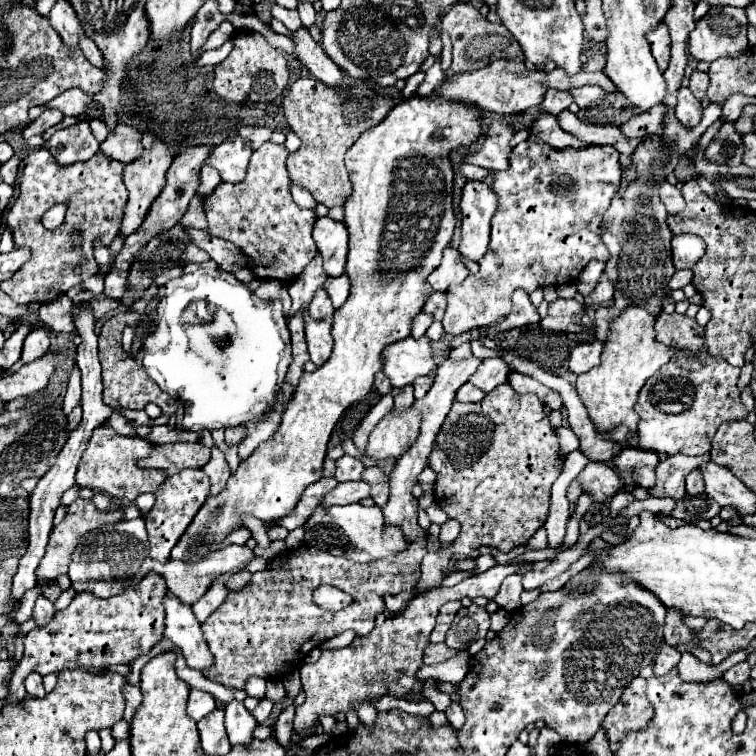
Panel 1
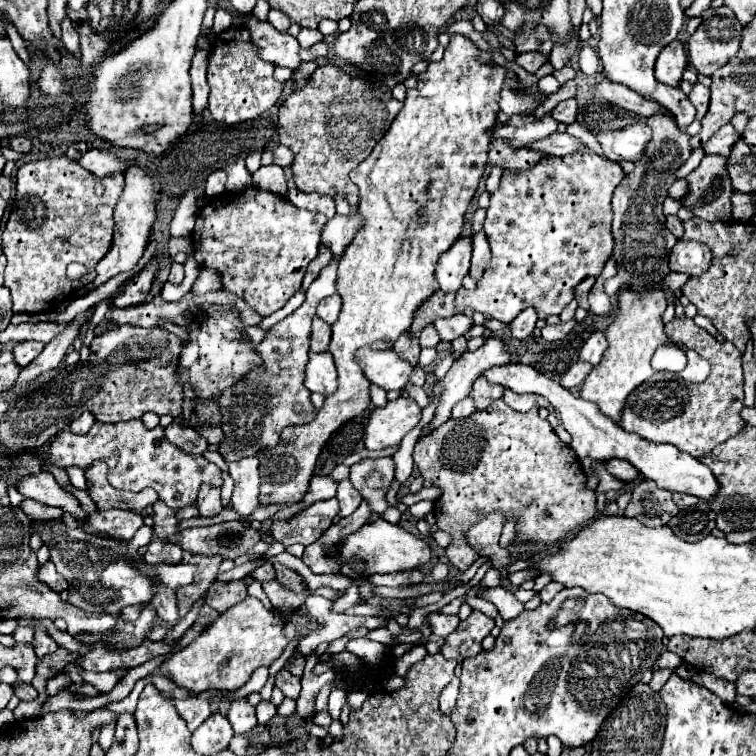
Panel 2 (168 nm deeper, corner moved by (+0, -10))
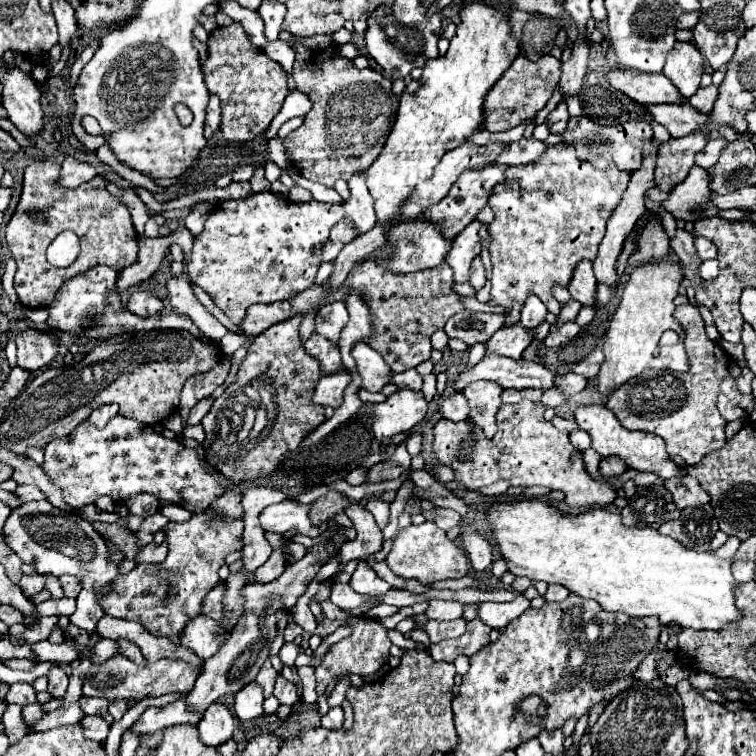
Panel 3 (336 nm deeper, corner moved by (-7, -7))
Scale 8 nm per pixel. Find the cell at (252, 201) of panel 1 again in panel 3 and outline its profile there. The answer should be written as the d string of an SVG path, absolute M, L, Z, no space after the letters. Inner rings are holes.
M273 191L253 193L245 199L221 201L205 221L203 233L195 237L191 259L187 263L189 279L197 283L235 325L241 325L249 305L285 301L313 285L315 273L321 265L323 245L329 239L331 227L341 219L343 207L337 203L293 203L283 195L275 195Z

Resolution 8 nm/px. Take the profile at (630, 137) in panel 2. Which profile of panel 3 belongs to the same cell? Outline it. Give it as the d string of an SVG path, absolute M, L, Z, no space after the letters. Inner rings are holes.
M571 117L567 129L563 131L563 141L577 147L577 157L591 161L599 169L617 165L619 169L635 171L643 161L643 143L649 139L653 139L653 129L647 121L627 121L623 125L605 127L587 117Z

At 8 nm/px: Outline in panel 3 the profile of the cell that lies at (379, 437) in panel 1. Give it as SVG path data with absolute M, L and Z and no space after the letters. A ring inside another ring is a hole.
M399 389L387 401L373 407L373 433L377 441L387 441L393 435L411 431L427 415L423 393Z

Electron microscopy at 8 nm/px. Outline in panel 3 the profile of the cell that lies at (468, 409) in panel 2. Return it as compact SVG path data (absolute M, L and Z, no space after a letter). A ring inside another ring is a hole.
M453 393L449 395L445 401L443 401L443 407L441 407L441 413L445 419L451 419L451 421L463 421L469 417L469 403L467 403L467 397L463 393Z

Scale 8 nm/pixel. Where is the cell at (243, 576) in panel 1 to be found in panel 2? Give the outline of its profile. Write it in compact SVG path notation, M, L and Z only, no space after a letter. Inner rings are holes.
M242 580L238 582L228 582L228 584L222 584L222 582L214 582L208 592L206 592L206 604L210 604L212 608L216 608L218 612L226 612L230 610L232 606L236 606L236 602L244 600L248 596L246 592L246 586Z

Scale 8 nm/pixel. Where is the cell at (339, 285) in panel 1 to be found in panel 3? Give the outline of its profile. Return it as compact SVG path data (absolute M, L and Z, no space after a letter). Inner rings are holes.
M333 301L319 309L319 313L315 317L315 331L335 343L347 321L349 321L349 313L345 309L345 303Z

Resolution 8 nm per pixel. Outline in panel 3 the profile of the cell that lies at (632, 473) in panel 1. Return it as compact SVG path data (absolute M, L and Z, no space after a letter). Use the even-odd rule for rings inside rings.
M605 457L605 459L601 459L601 463L599 463L599 469L601 469L601 473L605 475L605 477L617 477L617 475L621 475L623 471L627 471L627 465L623 463L623 459L615 459L615 457Z

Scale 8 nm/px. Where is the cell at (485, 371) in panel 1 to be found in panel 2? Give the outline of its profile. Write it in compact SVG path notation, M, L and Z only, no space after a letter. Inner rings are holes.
M482 376L476 378L476 382L472 384L470 390L470 398L476 404L476 410L486 410L488 404L492 404L494 400L498 400L502 396L504 388L502 386L492 386L490 382L486 382Z

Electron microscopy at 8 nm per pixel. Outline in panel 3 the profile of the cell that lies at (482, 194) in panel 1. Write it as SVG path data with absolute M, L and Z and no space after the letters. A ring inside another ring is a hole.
M475 257L473 265L471 265L471 279L469 279L469 283L473 285L475 291L479 291L485 285L485 281L487 281L485 279L485 265L483 265L481 257Z

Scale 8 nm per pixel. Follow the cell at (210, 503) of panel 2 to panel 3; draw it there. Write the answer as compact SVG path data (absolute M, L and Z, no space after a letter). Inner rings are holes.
M211 511L193 513L185 523L169 523L165 531L169 555L157 565L161 573L153 575L153 565L137 565L129 573L119 575L113 591L101 599L105 613L119 619L139 621L153 635L179 643L179 633L189 619L201 613L203 597L219 581L217 571L225 565L225 557L233 551L241 551L241 533L241 519L225 521L223 515L211 515Z

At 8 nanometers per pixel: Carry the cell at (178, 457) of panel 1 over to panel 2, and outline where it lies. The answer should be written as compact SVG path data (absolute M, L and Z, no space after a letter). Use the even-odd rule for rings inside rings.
M140 420L136 422L118 422L118 424L102 424L96 422L86 436L72 434L70 430L62 430L50 444L48 458L50 464L58 468L78 466L84 472L94 464L112 458L118 454L118 462L108 470L108 482L118 490L140 492L144 488L154 488L160 500L170 508L192 506L198 498L198 490L202 484L210 484L214 488L222 486L222 476L216 464L208 462L204 456L186 454L178 446L170 444L165 438L164 428L160 425L146 430Z

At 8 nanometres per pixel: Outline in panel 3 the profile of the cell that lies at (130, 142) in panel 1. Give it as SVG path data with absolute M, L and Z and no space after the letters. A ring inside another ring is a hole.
M67 157L61 165L61 175L59 175L59 183L67 189L71 187L79 187L81 183L93 179L97 175L97 169L87 163L87 161L81 161L81 159L75 159L75 157Z

